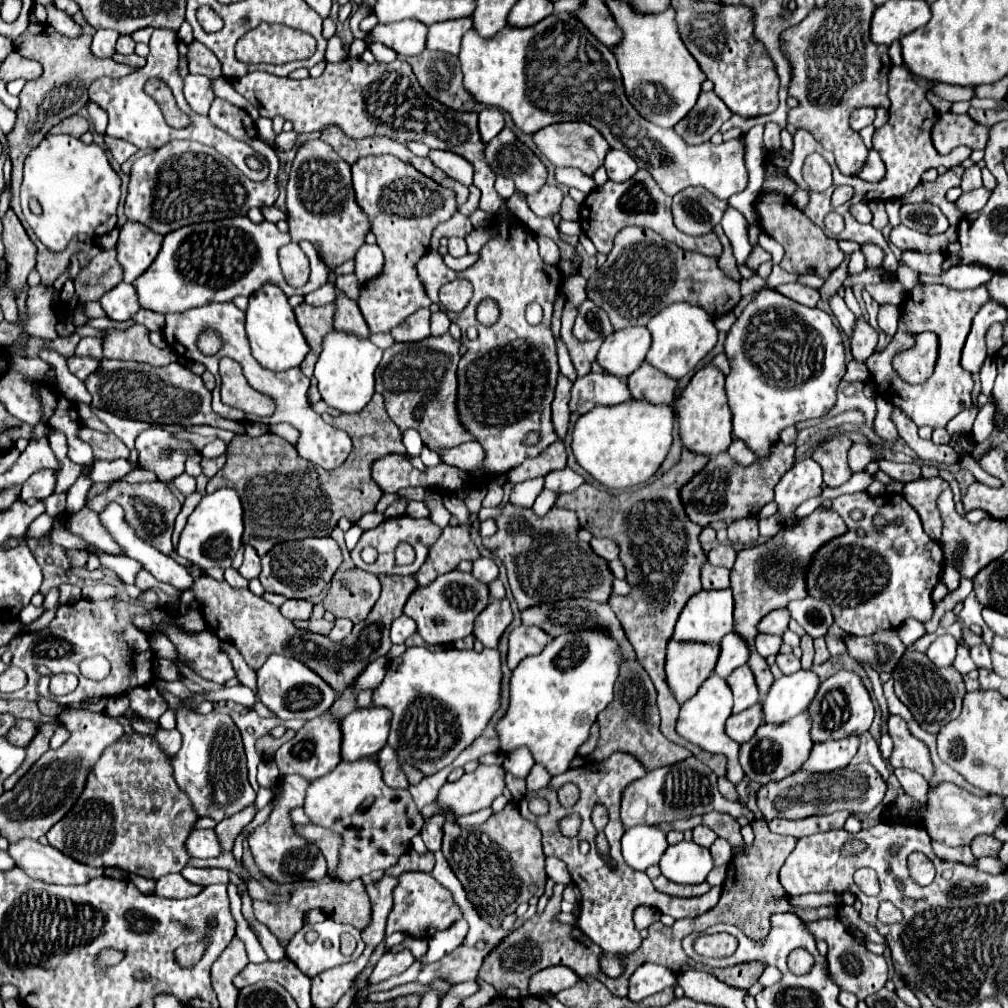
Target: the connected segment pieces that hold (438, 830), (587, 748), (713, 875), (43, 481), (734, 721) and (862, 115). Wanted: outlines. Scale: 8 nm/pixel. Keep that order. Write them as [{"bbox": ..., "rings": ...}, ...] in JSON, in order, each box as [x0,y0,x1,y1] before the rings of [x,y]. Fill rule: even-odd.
[{"bbox":[420,814,446,852],"rings":[[[436,814],[436,816],[428,818],[424,822],[424,828],[420,830],[420,836],[422,836],[422,840],[430,852],[440,850],[440,846],[442,846],[442,824],[444,822],[446,822],[446,816]]]},{"bbox":[578,724,598,756],"rings":[[[598,724],[592,726],[588,740],[578,748],[578,756],[590,756],[594,752],[594,748],[596,748],[596,742],[598,742]]]},{"bbox":[706,865,728,886],"rings":[[[728,865],[714,867],[708,874],[706,881],[712,886],[721,886],[726,878]]]},{"bbox":[20,470,56,500],"rings":[[[40,470],[40,472],[32,474],[32,476],[24,482],[20,498],[22,498],[22,500],[28,500],[28,498],[34,496],[34,498],[42,500],[42,498],[46,498],[46,496],[52,494],[54,482],[56,482],[56,472],[54,472],[54,470]]]},{"bbox":[726,702,762,744],"rings":[[[758,702],[740,714],[732,714],[726,722],[726,734],[738,744],[742,744],[748,742],[750,736],[754,736],[760,724],[762,724],[762,704]]]},{"bbox":[850,108,874,132],"rings":[[[860,108],[860,110],[854,110],[850,116],[850,126],[856,132],[860,132],[864,126],[872,122],[874,122],[874,108]]]}]

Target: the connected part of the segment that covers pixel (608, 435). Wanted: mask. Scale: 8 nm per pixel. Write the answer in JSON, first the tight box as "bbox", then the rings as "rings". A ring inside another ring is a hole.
{"bbox":[572,398,674,488],"rings":[[[634,398],[628,402],[596,406],[580,416],[572,432],[572,450],[578,464],[606,488],[630,488],[650,480],[672,444],[674,412],[670,404],[650,404]]]}

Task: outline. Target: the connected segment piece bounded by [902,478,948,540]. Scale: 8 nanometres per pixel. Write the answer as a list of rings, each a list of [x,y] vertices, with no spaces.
[[[922,478],[908,482],[902,490],[902,496],[908,500],[908,504],[912,504],[912,508],[916,508],[924,530],[928,532],[928,536],[932,536],[932,540],[940,540],[942,534],[942,518],[936,508],[936,498],[946,488],[948,482],[942,478]]]

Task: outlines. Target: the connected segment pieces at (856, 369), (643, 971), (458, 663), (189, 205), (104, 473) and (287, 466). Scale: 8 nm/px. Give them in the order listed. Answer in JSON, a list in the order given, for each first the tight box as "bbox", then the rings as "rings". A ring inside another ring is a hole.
[{"bbox":[844,362,868,382],"rings":[[[850,362],[848,364],[848,370],[846,370],[846,374],[844,374],[844,380],[846,382],[864,382],[866,378],[868,378],[868,368],[866,368],[866,364],[858,364],[858,362]]]},{"bbox":[628,964,676,1002],"rings":[[[644,964],[640,966],[632,978],[630,978],[630,992],[628,998],[634,1002],[640,1002],[646,996],[652,996],[666,986],[676,984],[676,974],[666,968],[666,966],[656,966],[656,964]]]},{"bbox":[372,646,502,776],"rings":[[[412,646],[404,652],[404,656],[390,660],[382,684],[374,690],[372,702],[374,706],[390,708],[394,714],[388,744],[396,748],[398,756],[404,762],[416,766],[428,776],[452,764],[452,760],[456,760],[456,756],[484,732],[494,712],[500,708],[500,688],[502,688],[502,668],[498,650],[484,648],[482,652],[476,652],[446,648],[432,652],[424,646]]]},{"bbox":[126,100,280,234],"rings":[[[214,100],[208,117],[221,130],[238,140],[248,142],[256,152],[264,154],[270,162],[270,176],[264,182],[254,182],[246,178],[238,168],[234,168],[234,164],[230,164],[230,160],[226,160],[222,154],[216,154],[214,148],[190,140],[172,140],[134,162],[130,170],[130,186],[126,198],[126,216],[130,220],[144,224],[158,234],[168,234],[176,228],[202,220],[246,216],[248,210],[254,206],[274,206],[278,198],[280,160],[276,150],[266,146],[262,140],[256,140],[258,132],[254,120],[248,116],[246,110],[226,100]]]},{"bbox":[90,460,142,482],"rings":[[[96,460],[90,478],[94,482],[112,482],[112,480],[122,480],[132,470],[142,470],[142,464],[138,460],[136,462],[128,462],[128,460],[102,462],[102,460]]]},{"bbox":[224,394,406,556],"rings":[[[374,394],[370,404],[362,412],[340,414],[335,419],[336,428],[339,420],[342,429],[352,438],[354,448],[348,460],[332,472],[300,458],[300,454],[290,454],[290,444],[270,432],[258,438],[234,436],[228,444],[228,448],[246,448],[244,458],[236,452],[228,454],[228,466],[242,468],[244,474],[238,480],[234,480],[236,474],[226,474],[224,486],[236,488],[236,492],[240,494],[244,506],[244,544],[254,546],[258,556],[264,556],[272,546],[286,540],[330,536],[340,518],[346,516],[350,522],[356,522],[360,520],[360,516],[364,516],[364,512],[372,512],[382,498],[384,492],[372,480],[372,464],[380,456],[406,454],[402,432],[388,418],[380,394]],[[274,450],[286,450],[286,454],[274,454]]]}]

